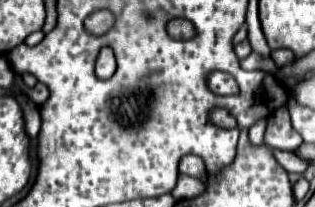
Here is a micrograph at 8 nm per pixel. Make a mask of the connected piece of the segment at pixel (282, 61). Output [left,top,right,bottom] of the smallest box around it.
[272,50,294,68]

